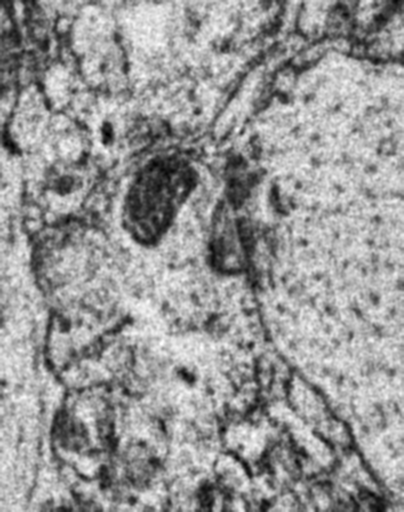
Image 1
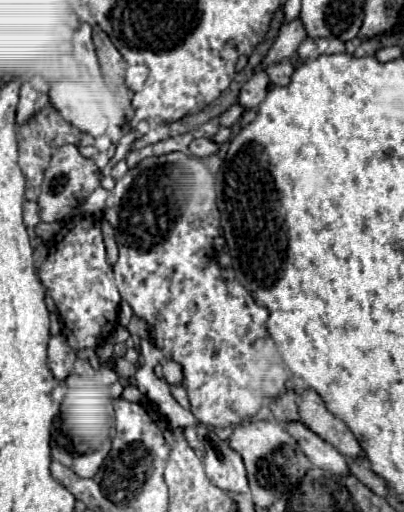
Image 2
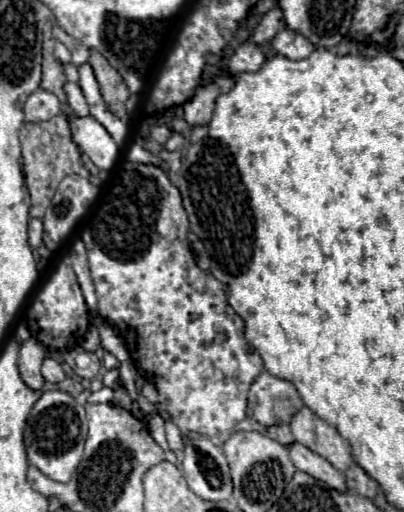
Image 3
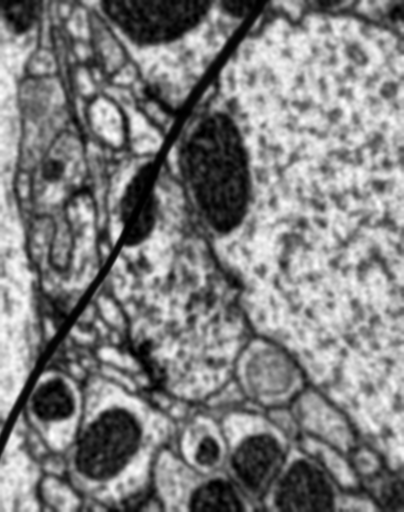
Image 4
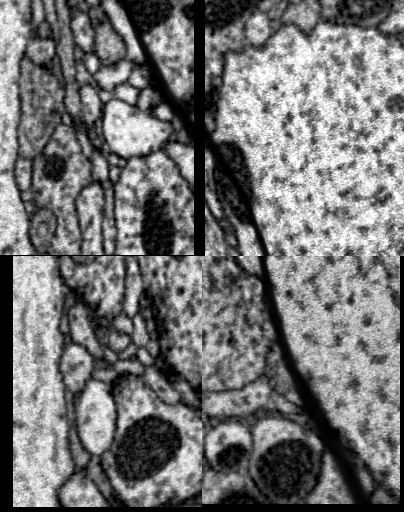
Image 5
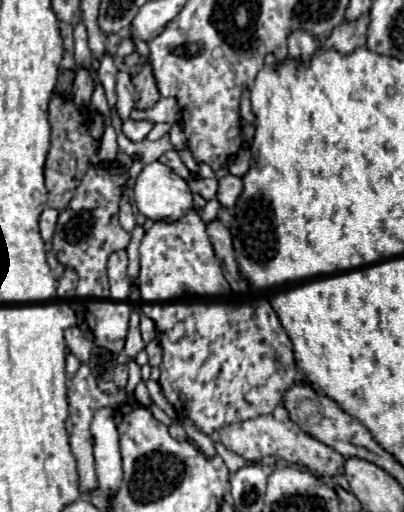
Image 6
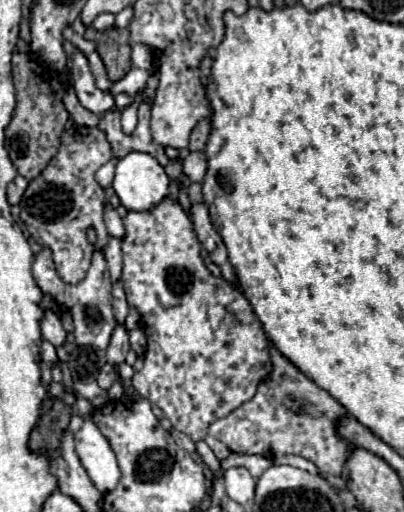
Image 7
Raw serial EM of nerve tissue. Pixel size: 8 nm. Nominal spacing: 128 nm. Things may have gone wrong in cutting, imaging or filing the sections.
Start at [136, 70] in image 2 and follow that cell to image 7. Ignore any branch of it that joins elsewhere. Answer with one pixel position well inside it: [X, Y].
[89, 95]

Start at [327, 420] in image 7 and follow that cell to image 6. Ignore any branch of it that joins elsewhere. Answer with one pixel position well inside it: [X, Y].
[276, 434]

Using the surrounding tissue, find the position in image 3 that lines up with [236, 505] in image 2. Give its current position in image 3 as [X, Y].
[220, 509]

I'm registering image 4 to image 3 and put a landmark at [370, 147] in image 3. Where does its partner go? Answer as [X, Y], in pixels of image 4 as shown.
[374, 122]

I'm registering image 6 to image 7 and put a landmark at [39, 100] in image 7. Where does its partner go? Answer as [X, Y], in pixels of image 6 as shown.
[69, 127]

